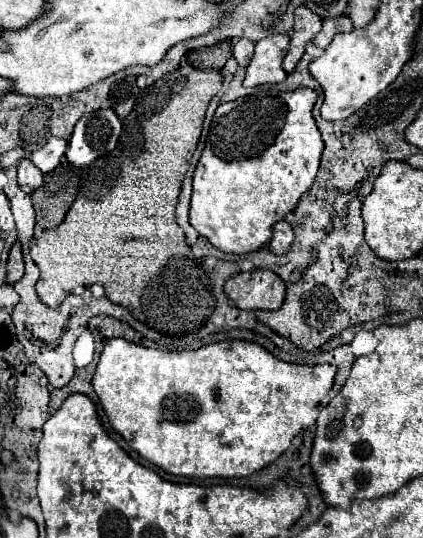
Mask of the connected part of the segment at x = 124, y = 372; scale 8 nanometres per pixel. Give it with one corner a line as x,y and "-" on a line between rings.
125,338
107,340
93,386
111,426
145,460
161,470
189,478
247,478
275,462
301,432
305,416
329,394
335,366
299,366
277,360
263,346
225,340
189,352
163,352

